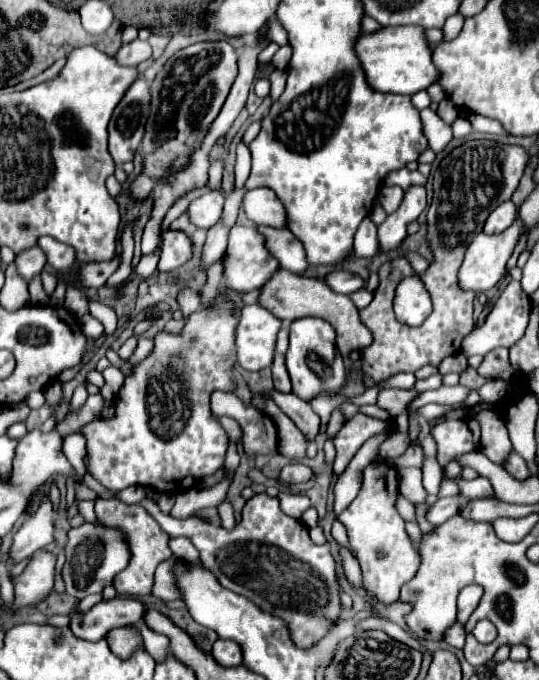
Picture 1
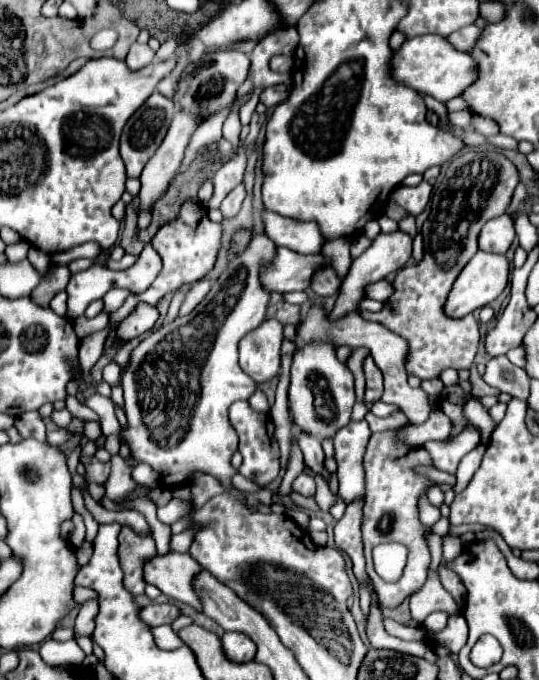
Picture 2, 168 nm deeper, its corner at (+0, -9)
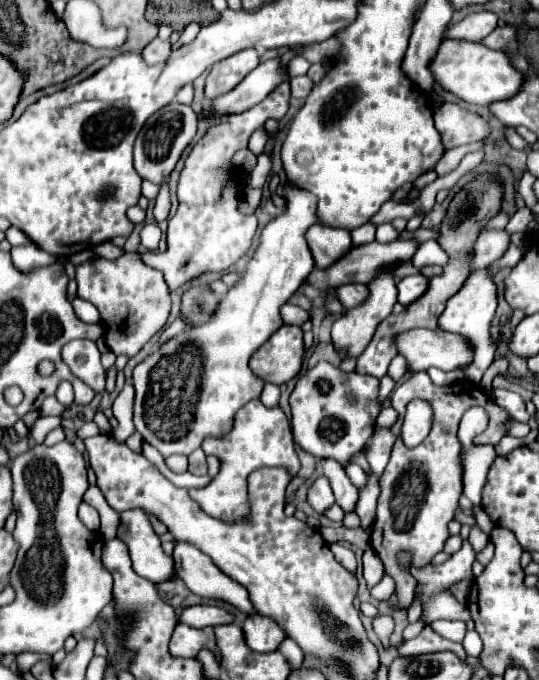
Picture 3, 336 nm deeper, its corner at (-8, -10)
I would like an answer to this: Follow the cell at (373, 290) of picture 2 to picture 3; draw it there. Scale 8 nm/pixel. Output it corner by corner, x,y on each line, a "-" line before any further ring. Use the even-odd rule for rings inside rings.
417,273
413,277
405,277
397,285
397,289
399,289
399,303
403,303
403,305
413,303
415,299
419,299
421,293
427,291
427,285
429,285
429,279
425,275
421,275
421,273

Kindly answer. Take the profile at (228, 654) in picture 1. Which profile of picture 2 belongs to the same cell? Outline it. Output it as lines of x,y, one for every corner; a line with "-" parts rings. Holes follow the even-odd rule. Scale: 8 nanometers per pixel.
225,632
225,636
221,638
221,646
225,650
225,656
237,664
251,662
257,650
255,644
241,632

